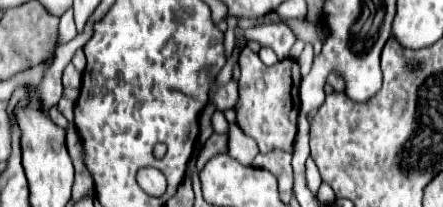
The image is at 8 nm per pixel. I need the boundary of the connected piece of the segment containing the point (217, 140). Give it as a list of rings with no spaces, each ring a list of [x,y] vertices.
[[[213,133],[213,135],[203,143],[201,155],[199,155],[197,161],[195,161],[195,171],[197,171],[197,175],[201,173],[201,169],[205,167],[205,163],[207,163],[211,157],[215,157],[215,155],[219,155],[219,153],[225,153],[225,139],[227,139],[227,135],[217,135],[217,133]]]

